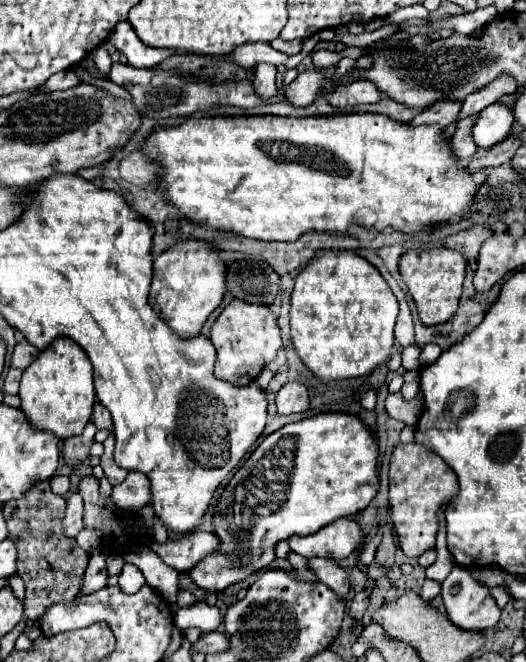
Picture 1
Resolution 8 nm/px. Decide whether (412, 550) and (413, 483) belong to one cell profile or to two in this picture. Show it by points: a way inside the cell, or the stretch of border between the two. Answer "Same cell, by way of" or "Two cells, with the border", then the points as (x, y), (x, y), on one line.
Same cell, by way of (418, 516)

